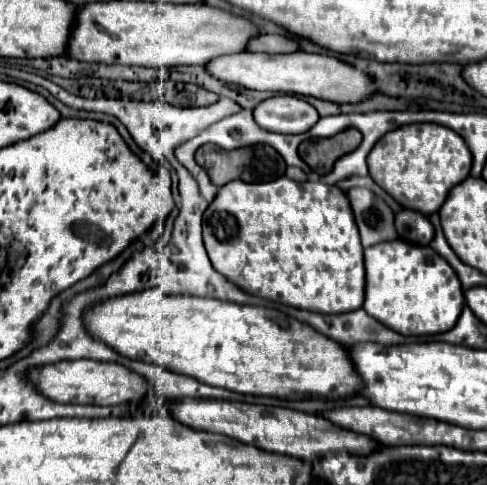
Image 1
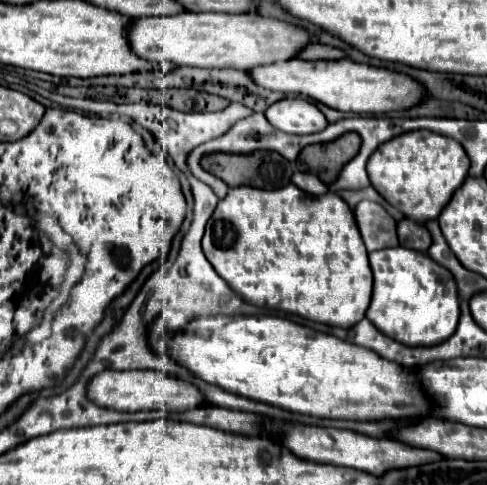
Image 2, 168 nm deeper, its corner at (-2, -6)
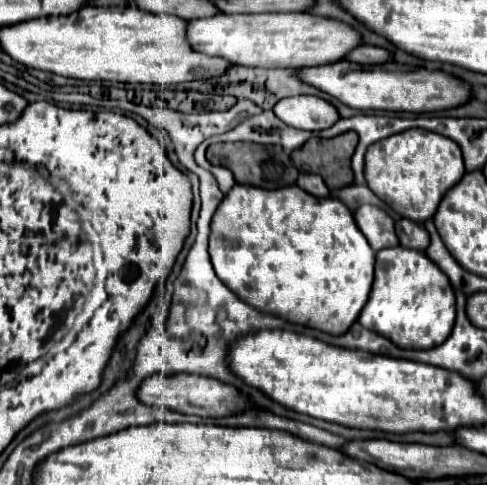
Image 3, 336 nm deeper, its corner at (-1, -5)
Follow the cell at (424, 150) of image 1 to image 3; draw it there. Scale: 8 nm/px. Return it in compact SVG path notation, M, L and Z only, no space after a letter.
M411 128L383 138L367 148L365 176L367 186L397 214L413 222L433 218L443 194L463 178L463 156L459 146L441 134L423 128Z

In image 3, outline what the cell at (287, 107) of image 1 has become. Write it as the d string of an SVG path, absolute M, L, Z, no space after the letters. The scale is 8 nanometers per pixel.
M291 96L275 104L275 116L299 130L321 132L331 128L341 116L333 104L319 96Z

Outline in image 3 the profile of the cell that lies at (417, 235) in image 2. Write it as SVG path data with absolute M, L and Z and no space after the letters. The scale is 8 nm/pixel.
M401 218L395 224L395 232L397 232L399 244L403 248L413 248L413 250L421 250L423 252L429 246L429 234L427 234L427 230L421 224L417 224L417 222Z

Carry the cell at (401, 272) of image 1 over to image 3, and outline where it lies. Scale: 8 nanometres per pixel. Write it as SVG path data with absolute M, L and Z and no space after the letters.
M401 246L383 248L377 252L373 288L357 322L389 338L399 348L435 348L447 340L455 322L455 294L449 278L417 250Z

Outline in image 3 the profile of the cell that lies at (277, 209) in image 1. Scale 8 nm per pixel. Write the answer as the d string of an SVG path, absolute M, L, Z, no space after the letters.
M235 184L213 216L209 254L221 282L255 310L333 336L345 334L357 320L373 282L375 252L357 228L349 208L333 198L315 198L299 186L263 190L257 186Z

